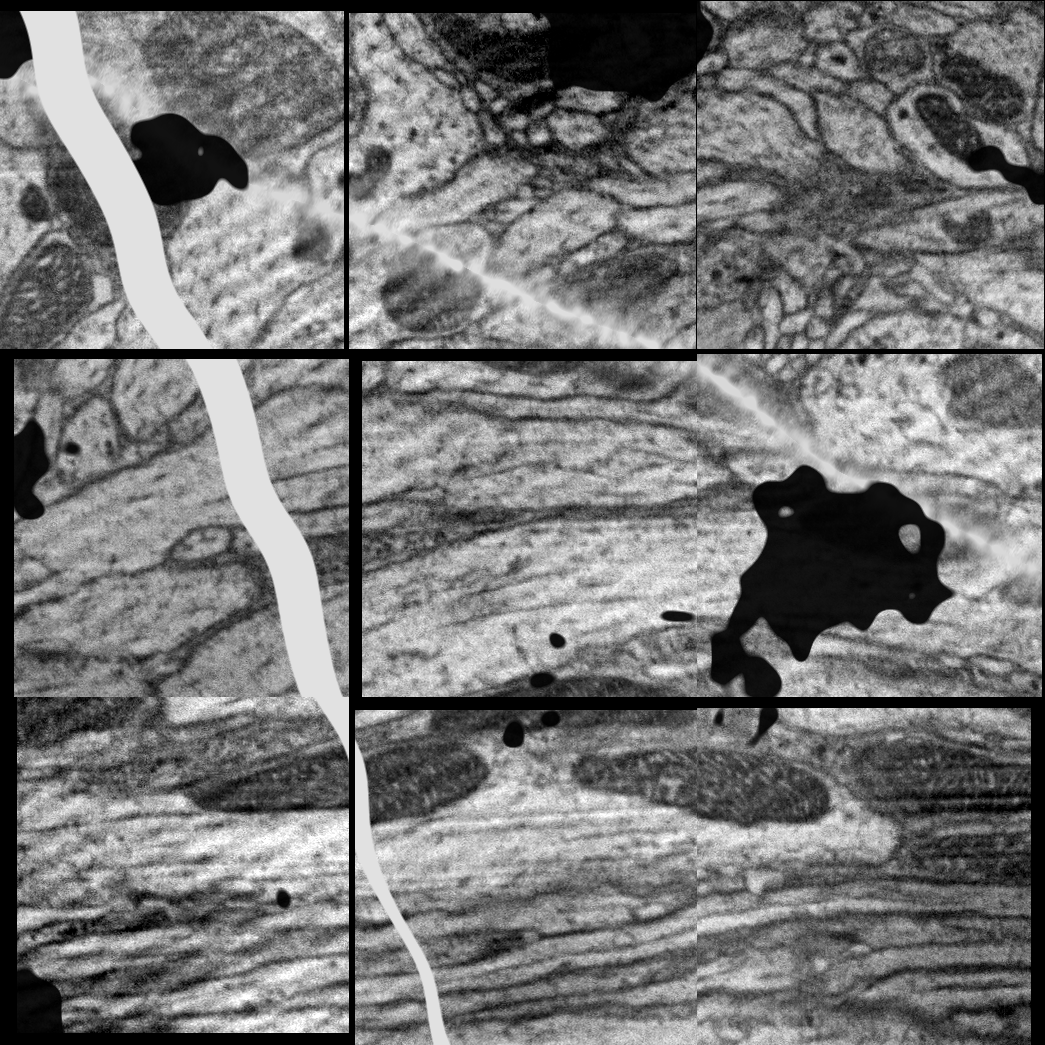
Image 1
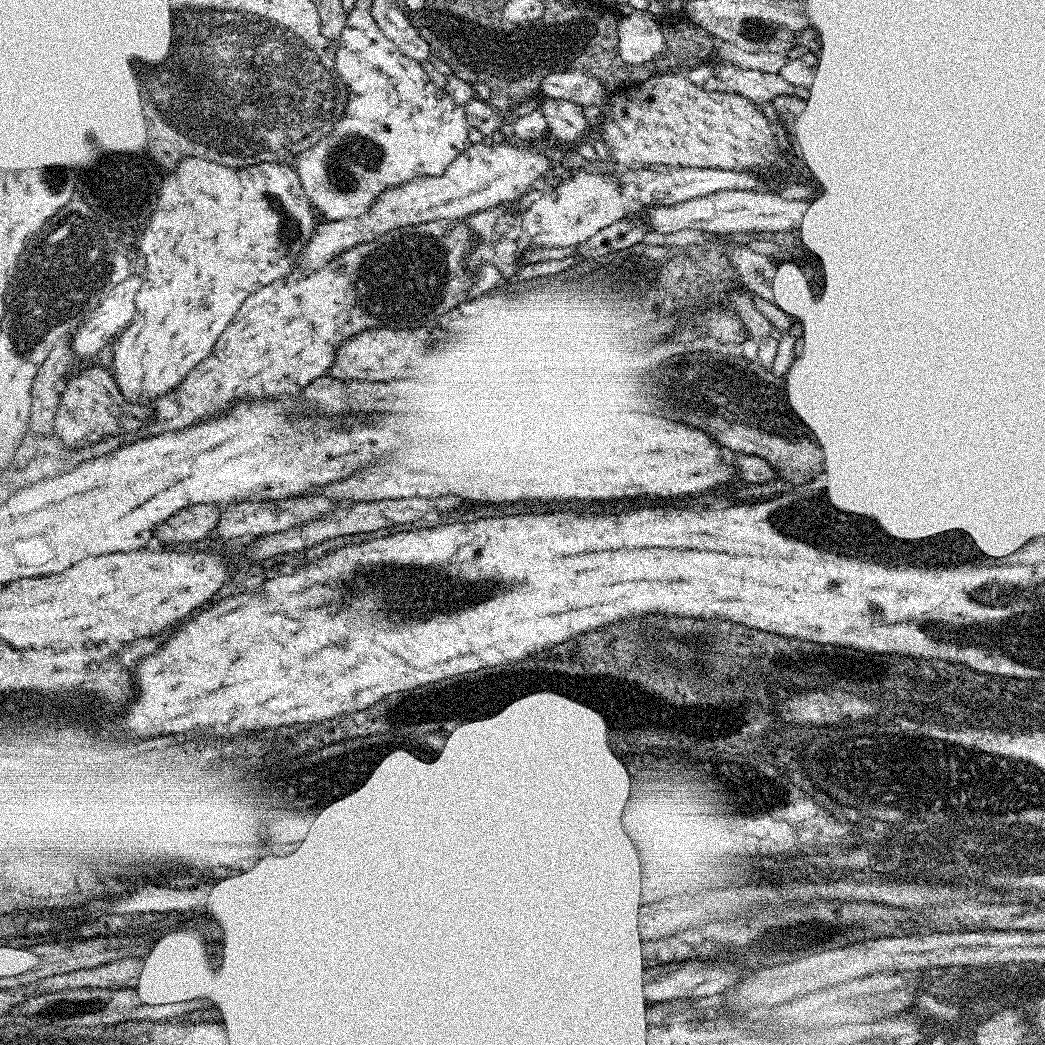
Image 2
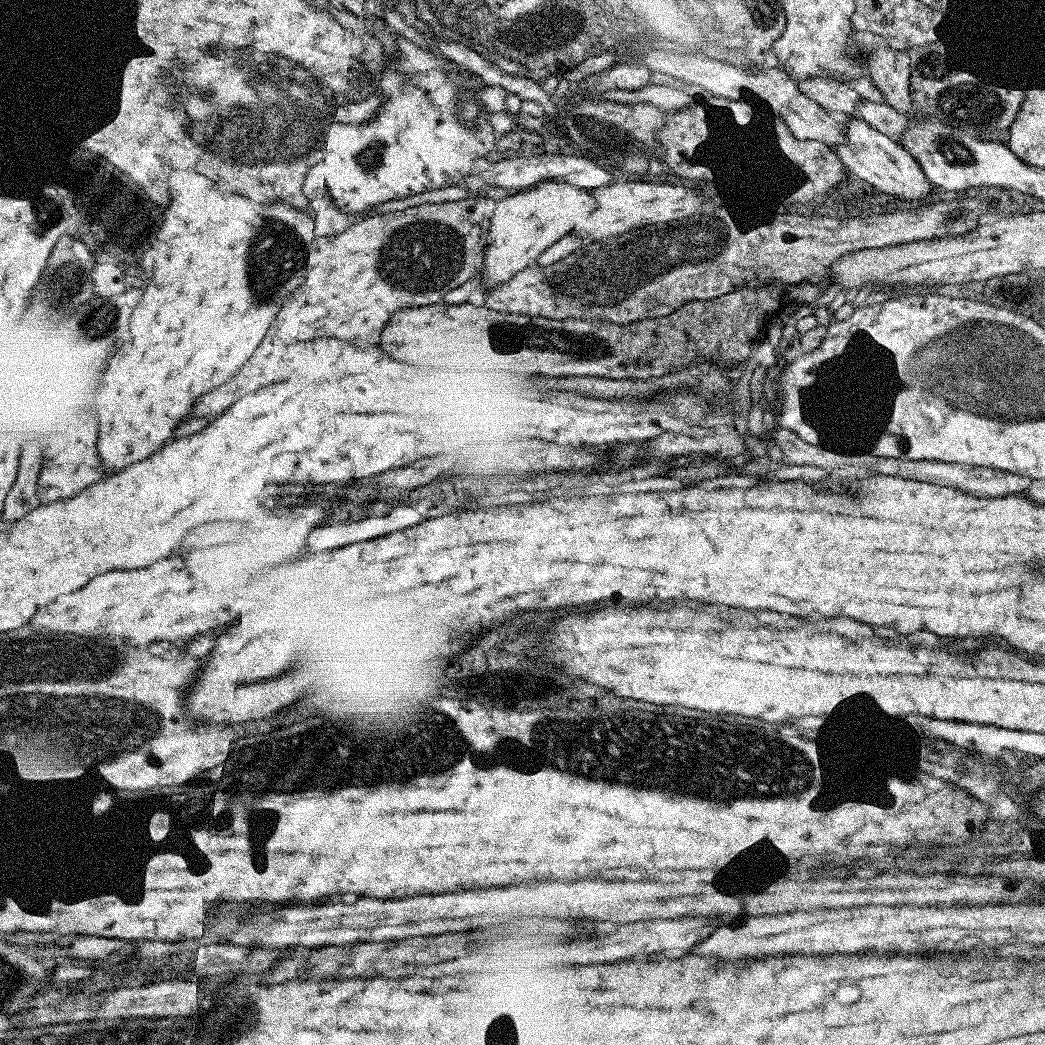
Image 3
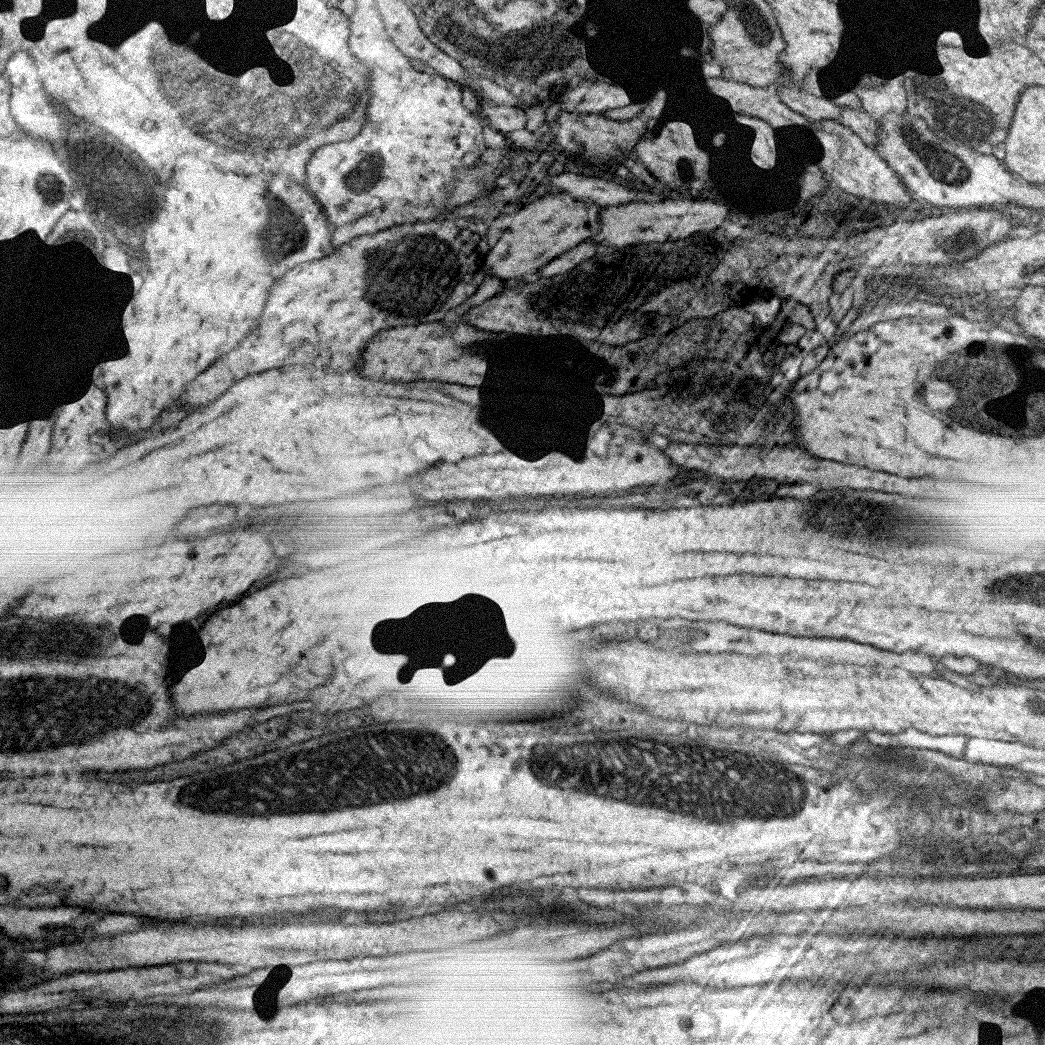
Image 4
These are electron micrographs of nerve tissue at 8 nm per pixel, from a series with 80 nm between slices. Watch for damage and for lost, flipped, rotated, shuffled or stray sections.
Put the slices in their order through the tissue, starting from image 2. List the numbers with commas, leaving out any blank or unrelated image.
2, 1, 4, 3

